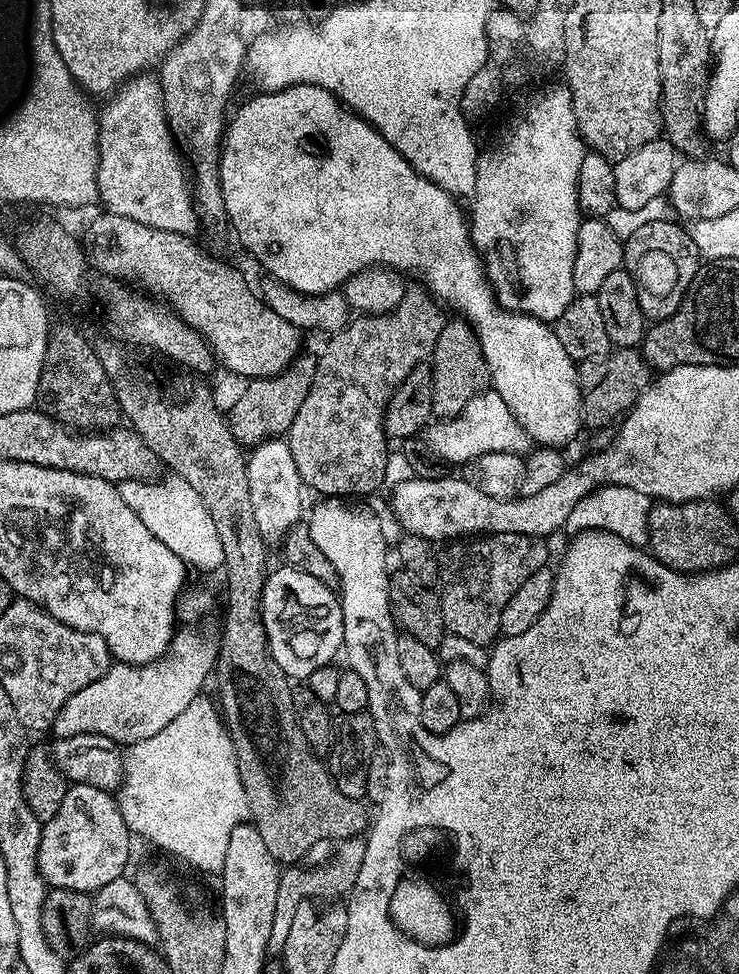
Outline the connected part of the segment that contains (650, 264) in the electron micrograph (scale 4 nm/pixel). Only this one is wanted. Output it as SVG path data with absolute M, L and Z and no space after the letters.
M668 218L652 221L623 241L623 267L634 278L638 306L642 306L642 314L648 322L665 320L678 310L698 267L698 253L691 235L671 222Z

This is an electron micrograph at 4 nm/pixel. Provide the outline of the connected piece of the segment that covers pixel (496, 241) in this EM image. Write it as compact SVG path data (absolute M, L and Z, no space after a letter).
M567 86L560 88L548 88L541 96L536 96L528 104L528 109L520 116L520 121L508 132L508 137L501 144L496 144L493 148L488 148L479 153L476 157L476 191L471 197L472 212L470 208L470 235L472 243L476 246L476 251L482 257L484 265L484 275L488 277L488 282L492 286L492 295L500 307L507 312L521 312L524 316L533 316L545 322L555 322L570 306L574 299L576 287L574 286L574 254L576 253L576 242L578 240L578 230L582 213L578 202L578 190L576 189L576 179L578 170L582 166L582 158L586 151L584 139L580 137L580 131L574 118L574 106L572 105L572 95Z

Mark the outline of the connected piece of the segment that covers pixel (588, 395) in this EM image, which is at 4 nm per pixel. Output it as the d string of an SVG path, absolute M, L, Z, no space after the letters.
M622 348L609 352L607 356L581 360L578 371L580 373L580 418L585 429L604 430L612 419L615 421L627 413L650 383L648 362L636 348Z

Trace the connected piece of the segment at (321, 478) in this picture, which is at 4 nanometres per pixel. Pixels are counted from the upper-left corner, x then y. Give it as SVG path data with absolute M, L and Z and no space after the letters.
M405 295L396 308L377 316L357 315L340 331L331 333L327 337L328 345L318 352L310 394L306 394L302 406L298 406L298 414L294 414L294 420L290 422L286 439L301 481L320 492L319 495L346 498L348 494L370 494L381 486L386 476L390 445L389 437L384 435L384 411L388 399L414 366L431 357L438 334L442 334L446 323L446 316L435 308L437 305L427 295L424 296Z

